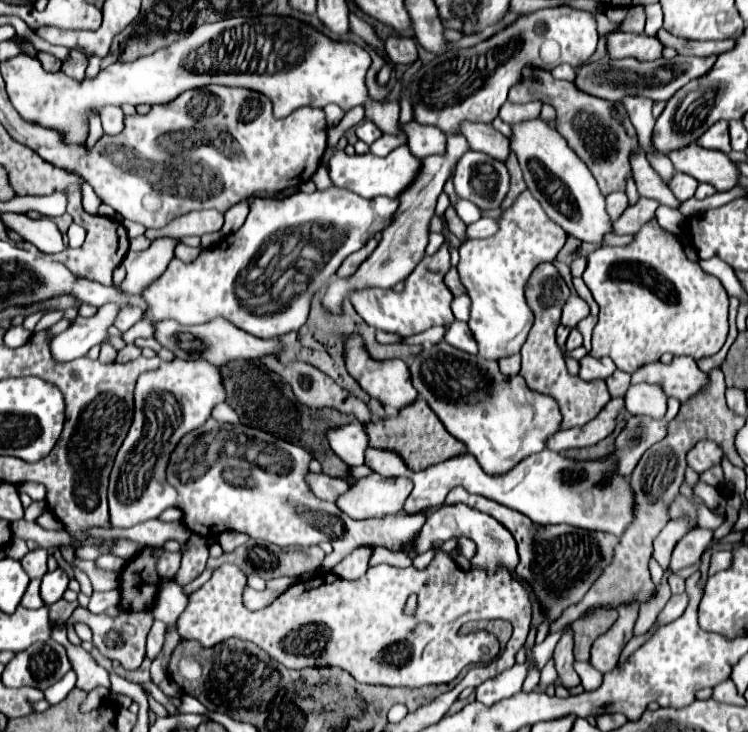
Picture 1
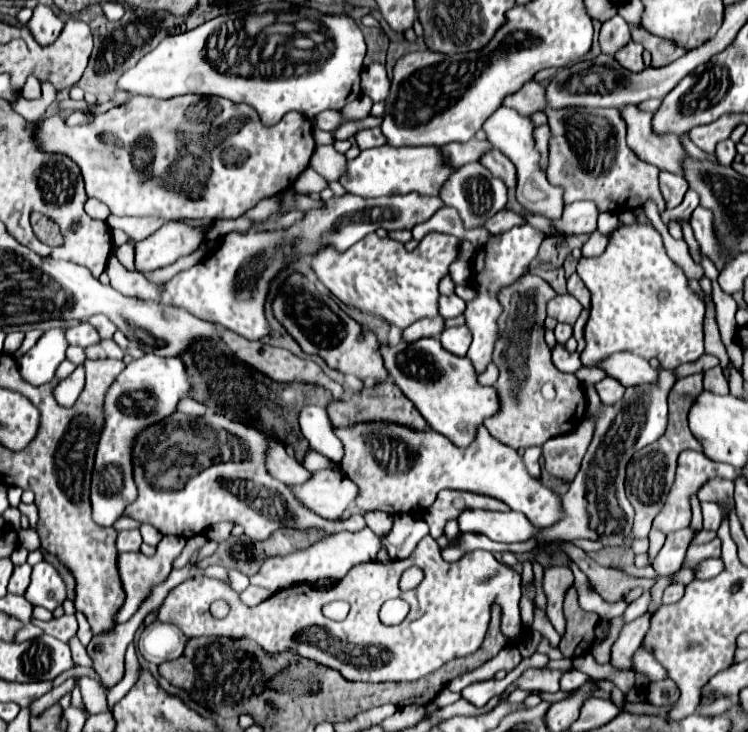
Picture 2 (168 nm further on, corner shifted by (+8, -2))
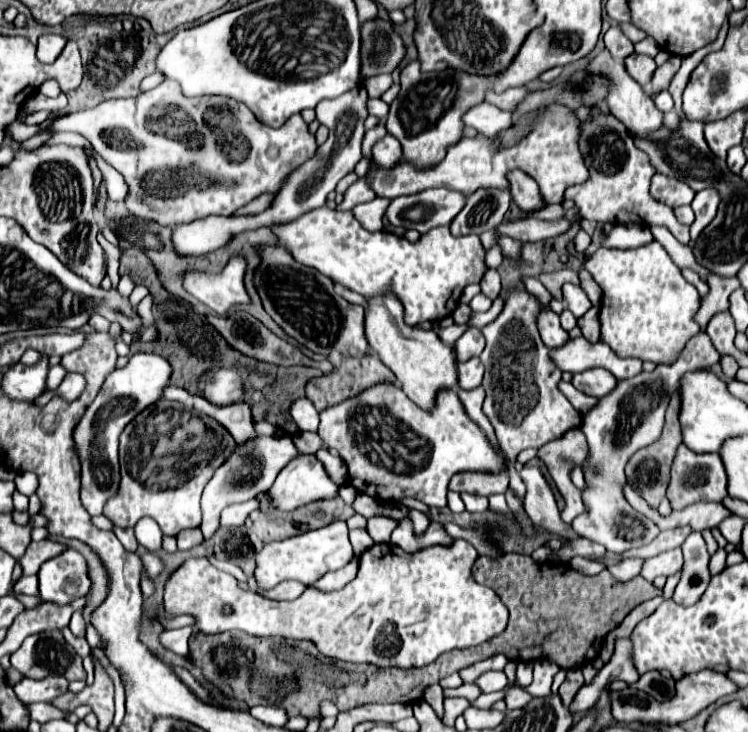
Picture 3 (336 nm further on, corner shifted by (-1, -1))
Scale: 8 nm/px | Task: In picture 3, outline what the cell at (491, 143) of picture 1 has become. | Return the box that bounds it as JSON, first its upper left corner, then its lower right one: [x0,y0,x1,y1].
[507,170,541,212]

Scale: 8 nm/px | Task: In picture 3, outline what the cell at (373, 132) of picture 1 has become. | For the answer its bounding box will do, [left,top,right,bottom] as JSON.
[373,134,401,166]

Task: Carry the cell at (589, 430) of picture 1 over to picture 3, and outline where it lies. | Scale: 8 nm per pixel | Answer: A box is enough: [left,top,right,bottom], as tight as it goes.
[521,466,577,540]

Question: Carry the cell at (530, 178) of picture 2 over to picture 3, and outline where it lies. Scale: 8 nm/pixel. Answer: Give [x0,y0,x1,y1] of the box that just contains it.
[463,102,513,138]

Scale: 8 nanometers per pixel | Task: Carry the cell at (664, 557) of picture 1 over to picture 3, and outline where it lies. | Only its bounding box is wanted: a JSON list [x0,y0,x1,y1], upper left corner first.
[667,446,727,510]

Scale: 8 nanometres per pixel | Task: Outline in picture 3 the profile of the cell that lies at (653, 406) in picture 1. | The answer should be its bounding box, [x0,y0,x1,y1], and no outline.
[573,368,617,398]

